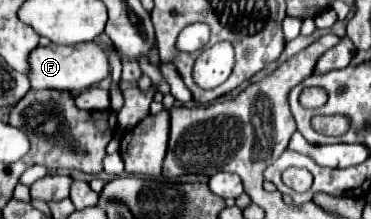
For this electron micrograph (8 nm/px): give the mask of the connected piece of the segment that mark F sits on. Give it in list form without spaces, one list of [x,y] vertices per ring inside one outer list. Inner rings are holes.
[[[97,42],[75,44],[75,46],[37,46],[29,54],[29,72],[31,88],[55,88],[55,90],[71,90],[73,94],[83,92],[91,86],[97,86],[103,78],[109,76],[109,60],[107,52]]]

